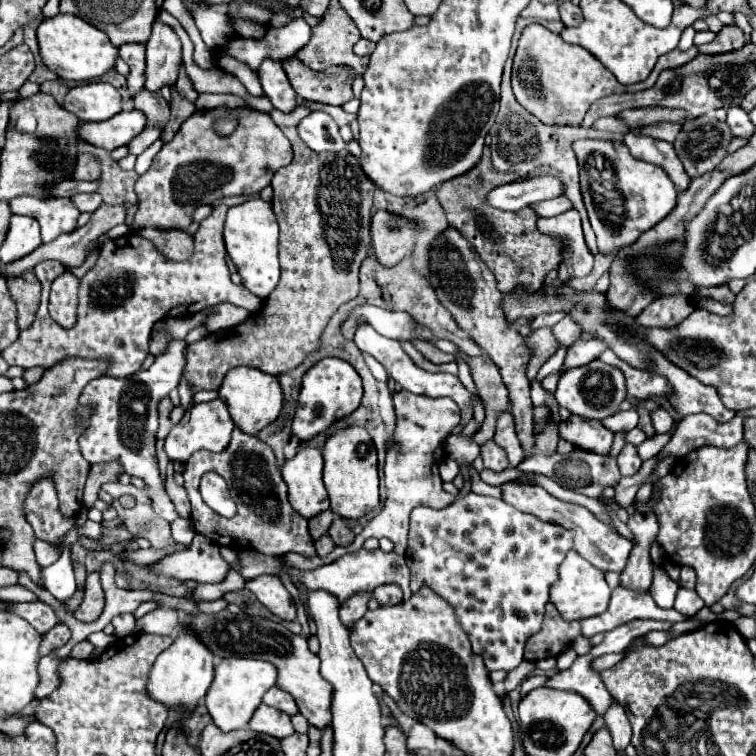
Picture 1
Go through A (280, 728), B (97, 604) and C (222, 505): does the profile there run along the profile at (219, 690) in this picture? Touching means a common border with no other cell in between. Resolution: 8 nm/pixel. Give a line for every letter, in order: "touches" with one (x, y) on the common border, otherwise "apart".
A: touches (252, 714)
B: apart
C: apart

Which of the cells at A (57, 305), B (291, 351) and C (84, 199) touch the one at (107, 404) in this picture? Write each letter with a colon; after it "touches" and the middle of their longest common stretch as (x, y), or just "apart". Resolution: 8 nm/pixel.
A: apart
B: touches (186, 358)
C: apart

